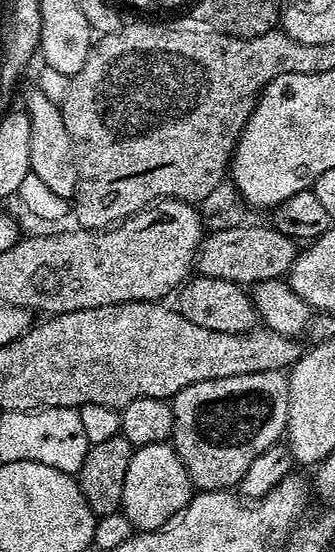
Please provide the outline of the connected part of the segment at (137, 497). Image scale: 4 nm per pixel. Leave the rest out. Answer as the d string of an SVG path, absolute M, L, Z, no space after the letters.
M164 442L162 444L150 444L149 446L141 446L140 448L135 448L131 454L131 461L129 462L129 470L125 470L125 490L123 491L123 506L121 509L122 515L127 515L127 520L132 524L132 529L142 530L145 532L151 532L154 528L159 528L165 522L169 522L171 518L176 516L181 509L186 506L187 503L191 500L193 495L193 485L189 474L185 470L185 466L181 462L181 458L178 454L175 453L174 447L170 443Z

